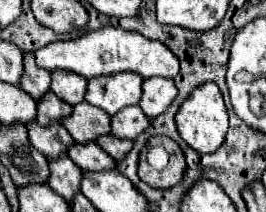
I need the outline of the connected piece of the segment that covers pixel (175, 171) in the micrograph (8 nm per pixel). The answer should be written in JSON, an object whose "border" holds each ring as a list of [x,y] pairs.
{"border":[[[152,137],[146,147],[154,147],[154,145],[164,145],[166,151],[170,153],[170,161],[168,161],[168,167],[164,167],[162,171],[156,171],[152,169],[146,159],[140,155],[140,163],[138,163],[138,177],[156,187],[156,189],[170,189],[174,185],[178,185],[182,181],[182,175],[184,175],[184,169],[186,169],[186,161],[184,161],[184,153],[182,149],[178,147],[178,143],[174,143],[172,139],[168,137]]]}

